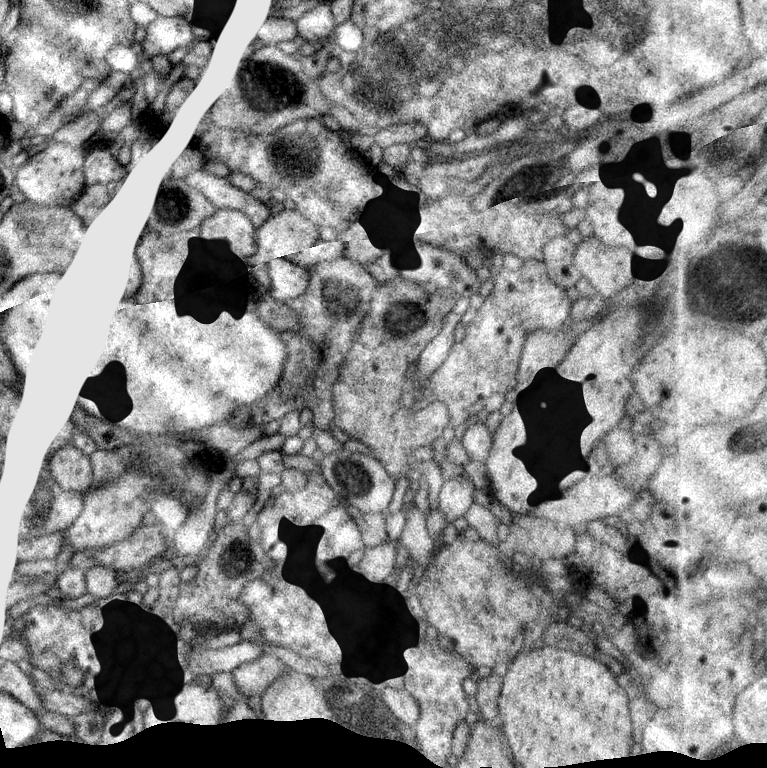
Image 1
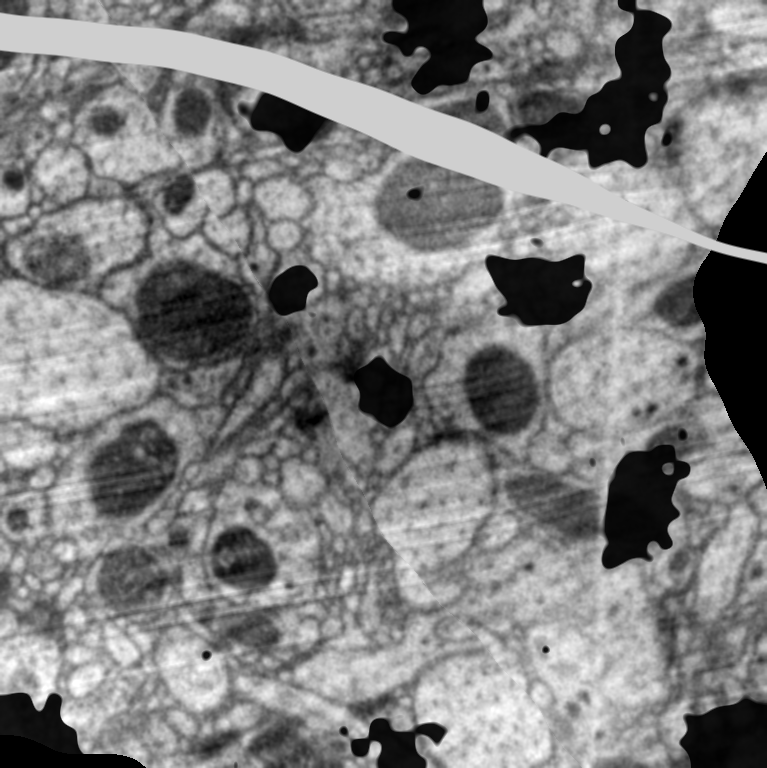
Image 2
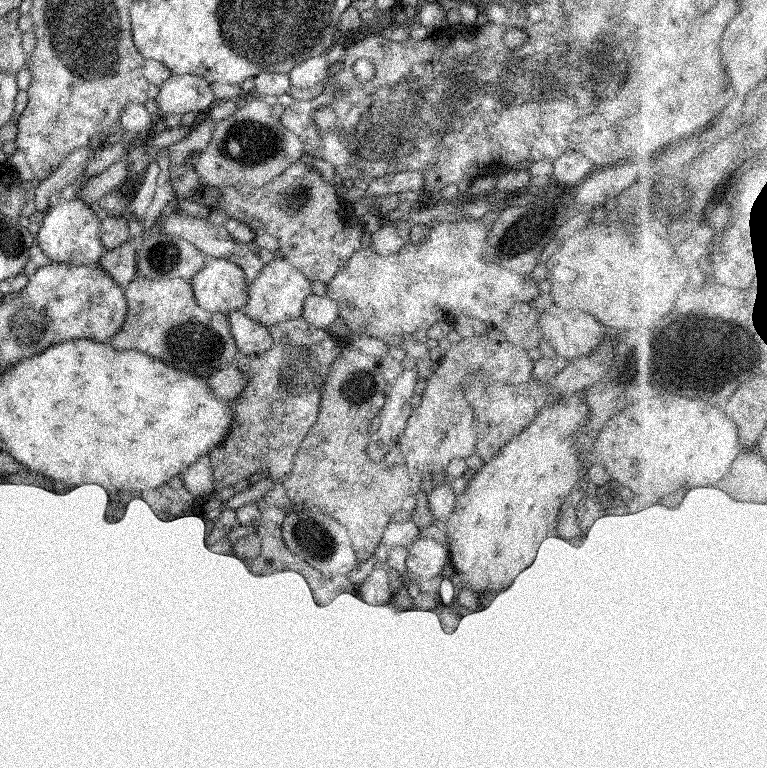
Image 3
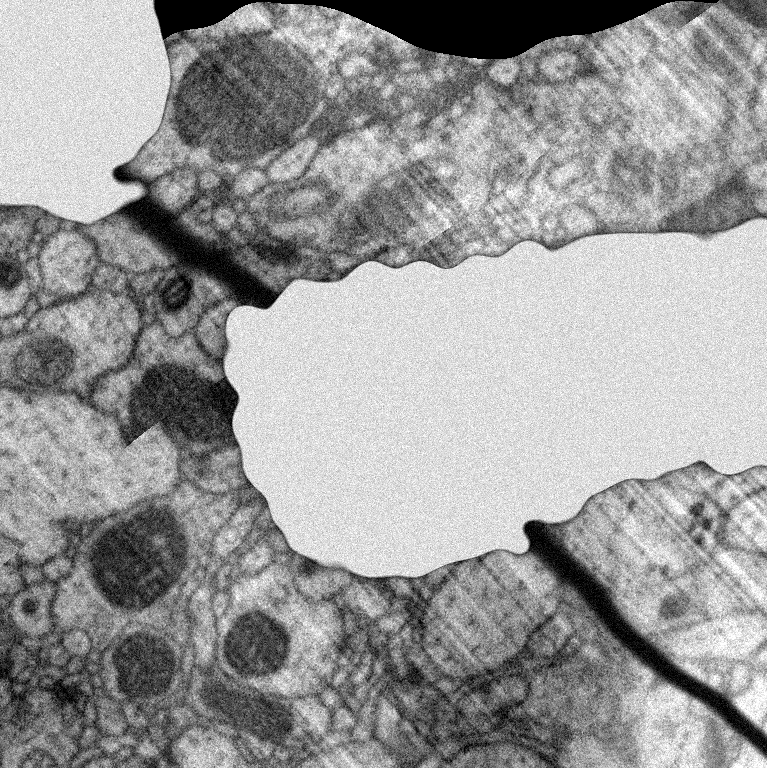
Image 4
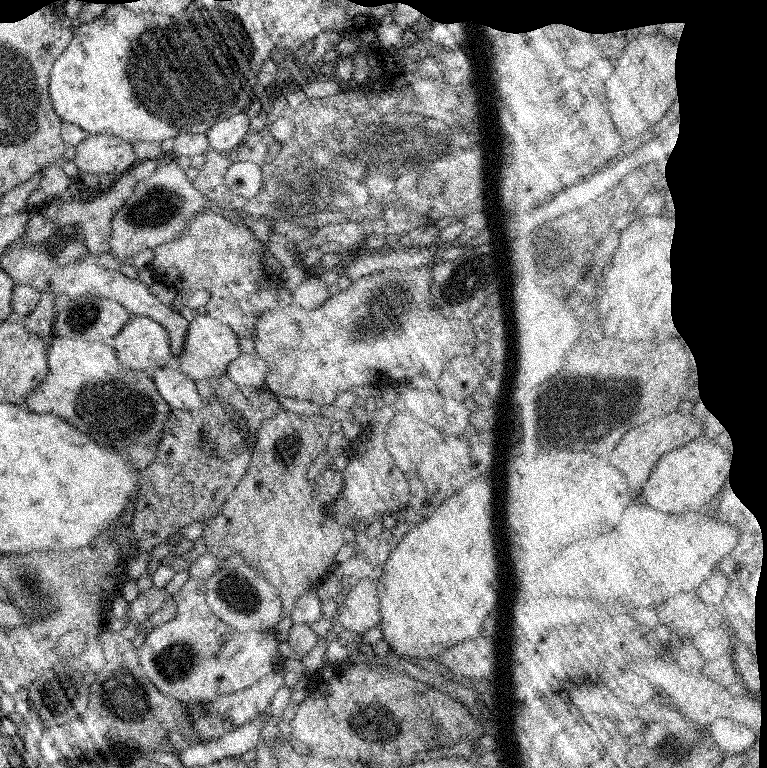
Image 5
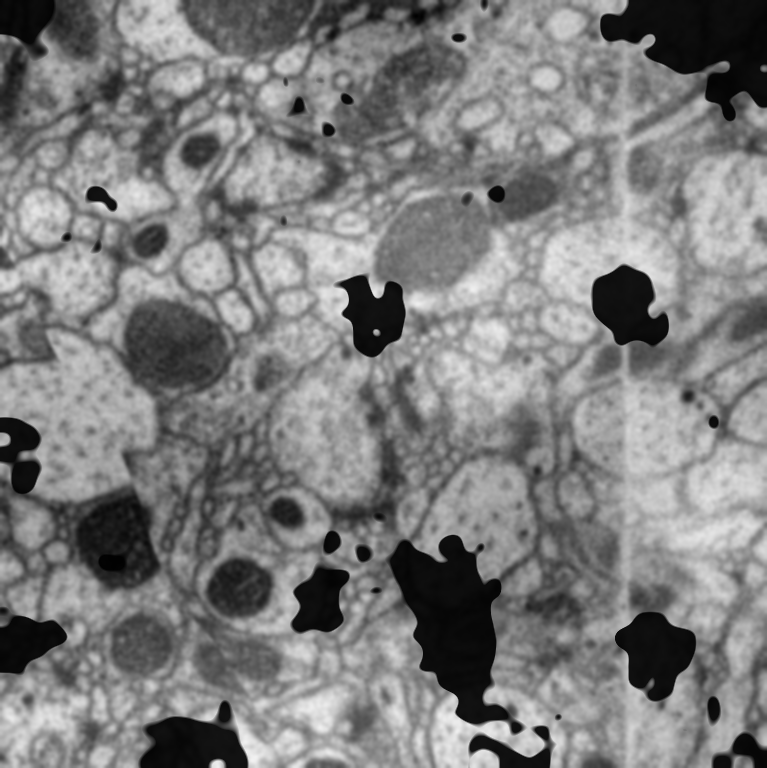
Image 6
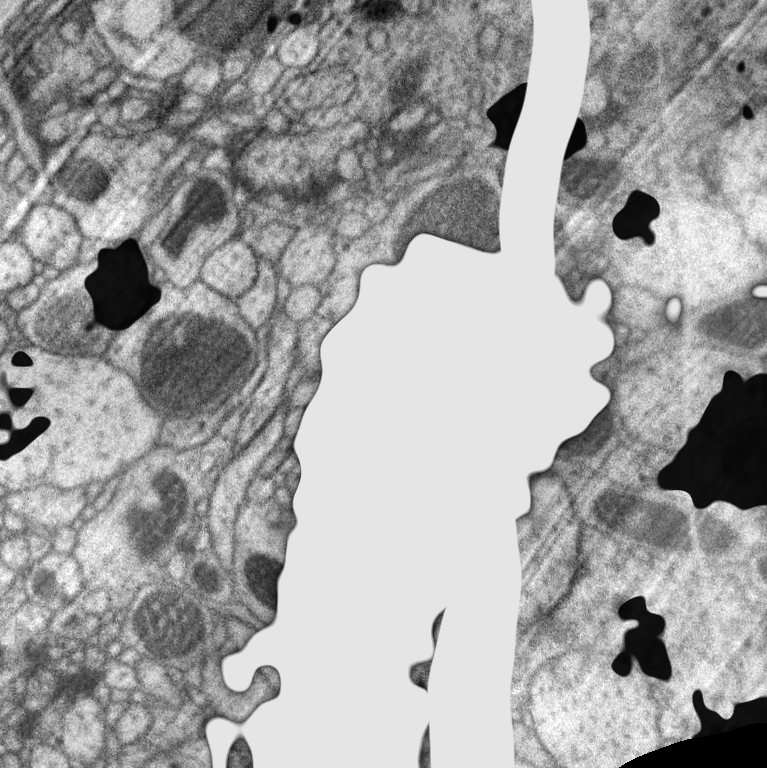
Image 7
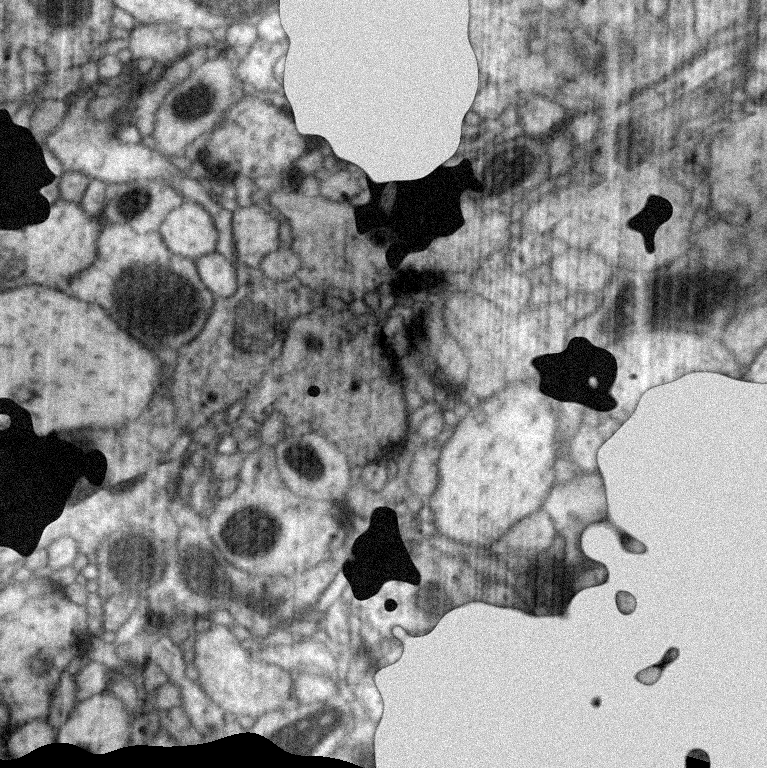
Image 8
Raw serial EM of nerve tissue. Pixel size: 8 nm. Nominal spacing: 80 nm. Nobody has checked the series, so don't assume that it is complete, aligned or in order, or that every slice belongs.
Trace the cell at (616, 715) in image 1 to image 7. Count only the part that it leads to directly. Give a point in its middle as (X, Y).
(598, 717)

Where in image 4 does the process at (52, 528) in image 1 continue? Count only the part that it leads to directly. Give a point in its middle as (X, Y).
(3, 579)

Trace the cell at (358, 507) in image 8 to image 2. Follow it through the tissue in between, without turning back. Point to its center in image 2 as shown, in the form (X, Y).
(340, 519)

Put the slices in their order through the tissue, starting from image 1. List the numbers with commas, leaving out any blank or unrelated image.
1, 3, 5, 8, 6, 4, 2, 7

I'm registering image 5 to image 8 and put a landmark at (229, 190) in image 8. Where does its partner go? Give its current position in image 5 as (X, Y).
(186, 300)

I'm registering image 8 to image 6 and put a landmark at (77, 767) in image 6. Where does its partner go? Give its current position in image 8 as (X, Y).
(69, 678)

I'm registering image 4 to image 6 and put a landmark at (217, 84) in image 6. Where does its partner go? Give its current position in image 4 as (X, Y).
(202, 198)

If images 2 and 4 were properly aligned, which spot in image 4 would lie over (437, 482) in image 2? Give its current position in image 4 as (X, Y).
(492, 578)

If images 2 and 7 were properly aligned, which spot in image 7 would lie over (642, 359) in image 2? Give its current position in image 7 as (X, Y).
(713, 376)

